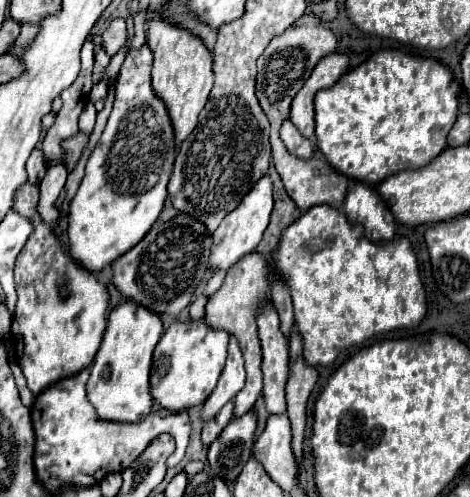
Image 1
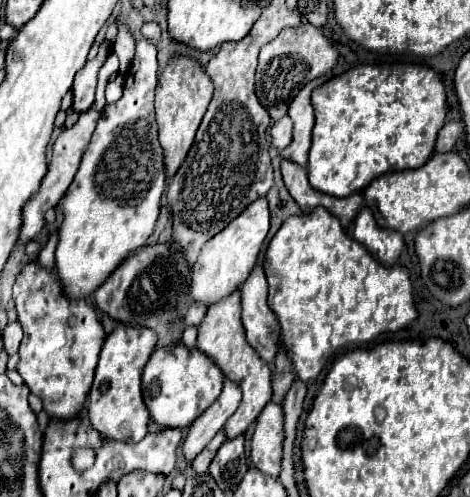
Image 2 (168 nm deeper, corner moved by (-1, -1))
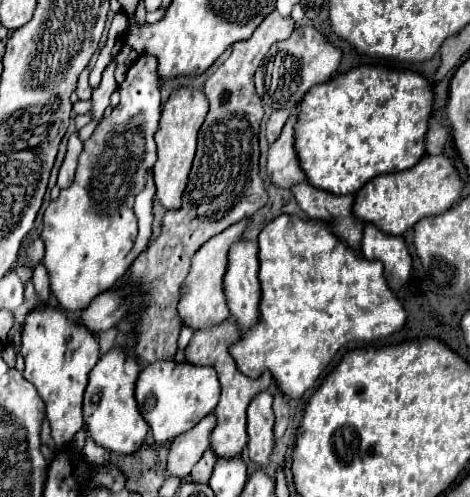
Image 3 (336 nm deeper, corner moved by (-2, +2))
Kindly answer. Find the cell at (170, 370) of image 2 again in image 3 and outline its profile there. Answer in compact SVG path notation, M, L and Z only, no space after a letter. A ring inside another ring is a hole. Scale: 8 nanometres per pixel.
M173 360L155 362L141 370L135 386L135 400L141 416L151 428L155 444L167 444L213 412L219 402L219 380L213 368L199 368L187 362L177 364Z

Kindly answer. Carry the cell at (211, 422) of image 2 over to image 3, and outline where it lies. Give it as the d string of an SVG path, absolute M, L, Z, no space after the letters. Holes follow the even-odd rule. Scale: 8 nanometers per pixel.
M205 416L197 428L191 428L191 432L185 432L183 436L177 436L171 442L169 456L167 456L167 478L179 478L185 480L191 474L191 468L199 462L203 452L209 448L209 434L215 426L215 416Z

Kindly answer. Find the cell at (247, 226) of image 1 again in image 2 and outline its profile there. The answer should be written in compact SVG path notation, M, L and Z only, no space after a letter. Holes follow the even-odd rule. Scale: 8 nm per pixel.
M256 199L242 215L238 215L224 231L214 235L200 251L198 261L192 267L192 297L194 301L204 301L208 305L220 301L222 297L230 295L238 285L246 281L252 267L256 265L258 253L262 249L262 243L266 239L270 225L270 211L266 199Z

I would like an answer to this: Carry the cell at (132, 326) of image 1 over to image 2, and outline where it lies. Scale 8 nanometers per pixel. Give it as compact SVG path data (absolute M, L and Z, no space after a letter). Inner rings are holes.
M118 323L118 327L106 337L106 343L100 351L94 383L90 387L86 401L90 423L100 435L116 441L136 443L148 433L150 413L146 411L140 385L142 385L142 369L150 359L156 341L158 341L156 331L148 327L130 327L122 323Z

